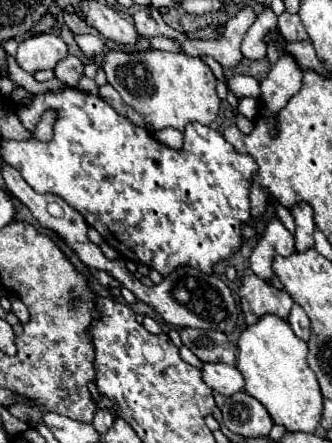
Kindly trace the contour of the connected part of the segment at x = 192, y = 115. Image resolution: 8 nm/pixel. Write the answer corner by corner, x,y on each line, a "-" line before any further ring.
109,51
105,55
103,71
107,73
109,85
113,85
123,101
133,107
155,131
167,127
183,131
185,125
193,121
201,125
211,125
219,113
221,99
215,93
217,79
199,57
169,51

